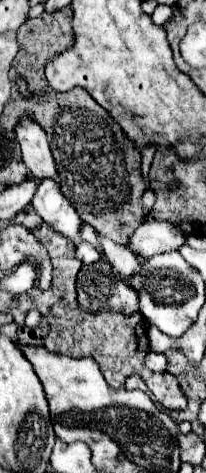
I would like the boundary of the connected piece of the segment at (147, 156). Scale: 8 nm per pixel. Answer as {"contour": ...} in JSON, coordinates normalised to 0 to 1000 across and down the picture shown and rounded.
{"contour":[[[738,307],[704,309],[684,319],[689,342],[684,342],[684,366],[694,366],[694,381],[704,383],[709,395],[723,395],[723,368],[718,362],[733,351],[733,342],[743,340],[752,328],[752,313]]]}

